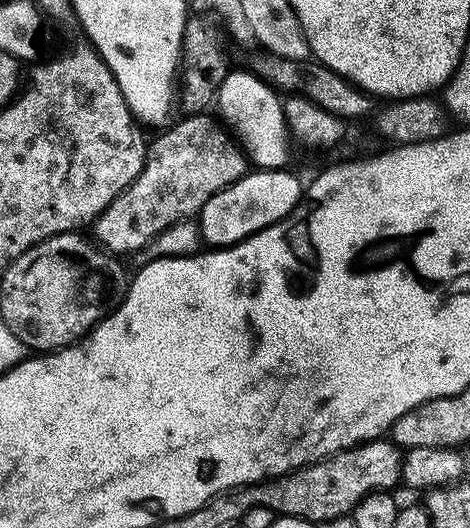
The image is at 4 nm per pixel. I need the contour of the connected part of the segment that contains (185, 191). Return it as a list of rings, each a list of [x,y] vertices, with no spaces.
[[[187,116],[177,125],[169,124],[161,137],[151,138],[148,157],[138,179],[96,218],[90,233],[101,249],[113,255],[125,255],[147,245],[149,248],[160,233],[180,221],[195,218],[214,194],[244,176],[246,158],[233,134],[215,116]]]

